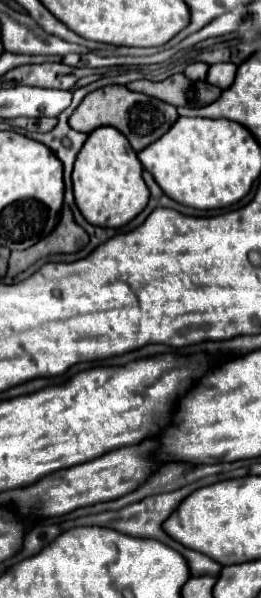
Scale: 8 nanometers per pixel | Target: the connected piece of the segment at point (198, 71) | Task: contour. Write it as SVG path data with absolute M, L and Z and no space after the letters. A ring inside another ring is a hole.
M194 62L194 64L190 64L186 70L184 70L184 74L190 78L190 80L206 80L206 72L208 72L208 64L204 64L204 62Z

